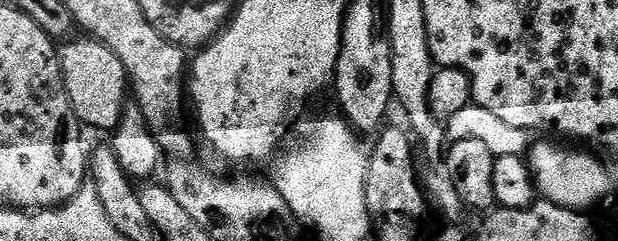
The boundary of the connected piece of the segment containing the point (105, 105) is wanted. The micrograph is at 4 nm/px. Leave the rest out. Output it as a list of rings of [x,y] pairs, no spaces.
[[[85,38],[74,39],[66,48],[61,48],[62,80],[70,98],[73,118],[98,131],[110,133],[122,119],[128,103],[126,70],[112,49],[108,49],[96,38]]]

